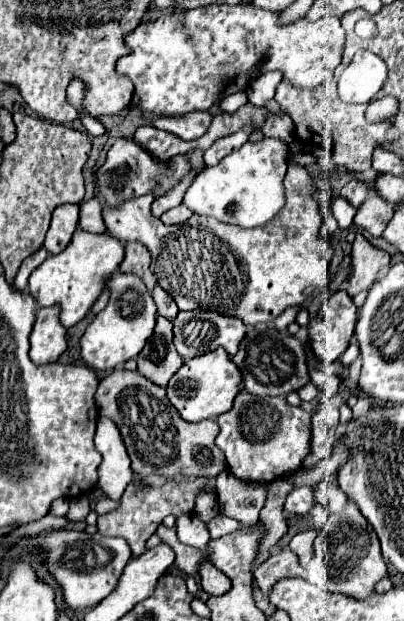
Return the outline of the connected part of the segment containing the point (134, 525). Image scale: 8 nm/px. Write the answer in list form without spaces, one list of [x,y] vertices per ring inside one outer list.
[[[197,477],[195,481],[181,481],[181,483],[167,481],[161,487],[155,487],[155,485],[139,487],[137,483],[129,483],[121,501],[119,501],[119,505],[117,505],[117,509],[99,517],[99,521],[97,521],[99,533],[105,535],[105,537],[123,537],[123,539],[127,539],[133,557],[137,557],[147,549],[145,547],[147,539],[157,531],[157,527],[161,525],[161,521],[167,515],[173,515],[173,517],[195,515],[195,499],[201,491],[211,491],[211,493],[217,495],[213,479]]]

